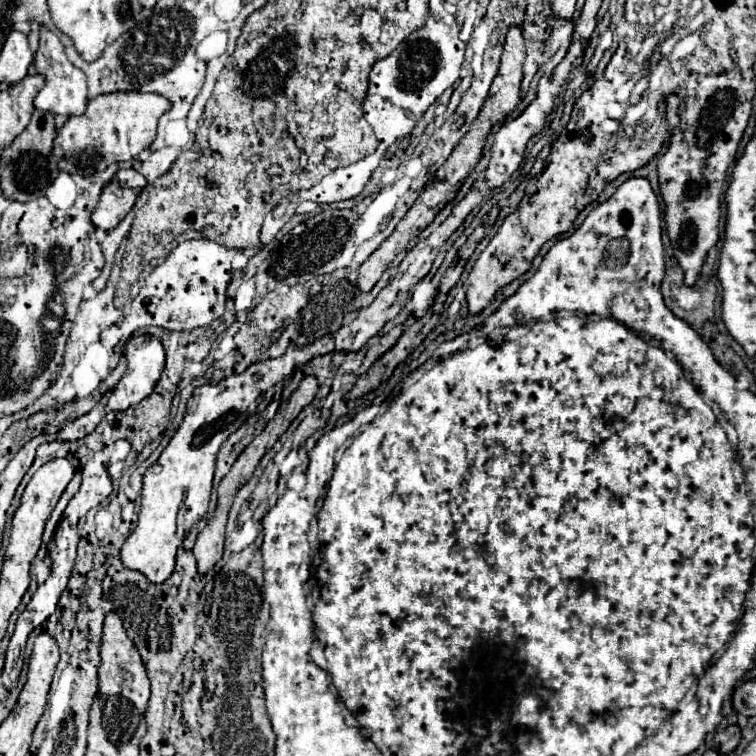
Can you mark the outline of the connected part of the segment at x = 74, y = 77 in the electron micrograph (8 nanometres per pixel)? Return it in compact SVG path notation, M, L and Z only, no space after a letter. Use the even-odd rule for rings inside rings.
M45 25L41 27L41 33L39 33L39 49L35 53L35 67L37 67L37 73L43 73L45 79L47 79L45 87L35 97L37 109L49 111L53 115L61 113L61 115L69 115L69 117L85 113L85 107L87 107L87 75L81 69L73 67L73 63L69 63L61 41Z

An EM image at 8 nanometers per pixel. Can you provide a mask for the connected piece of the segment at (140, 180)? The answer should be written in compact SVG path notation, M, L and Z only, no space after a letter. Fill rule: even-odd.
M119 169L117 171L117 181L121 187L129 187L129 189L143 189L147 185L145 177L141 173L137 173L135 169Z

